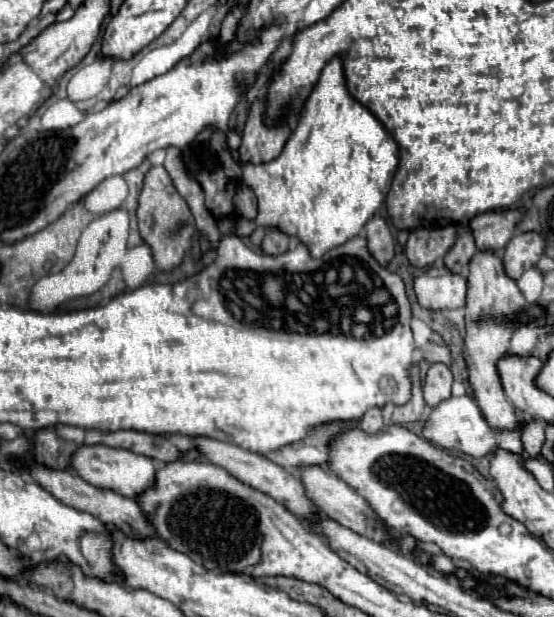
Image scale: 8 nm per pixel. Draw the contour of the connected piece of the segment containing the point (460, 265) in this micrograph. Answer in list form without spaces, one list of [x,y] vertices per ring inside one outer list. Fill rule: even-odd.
[[[459,226],[459,238],[445,256],[445,266],[453,270],[453,274],[465,274],[469,260],[477,252],[477,246],[473,242],[473,236],[467,226]]]

